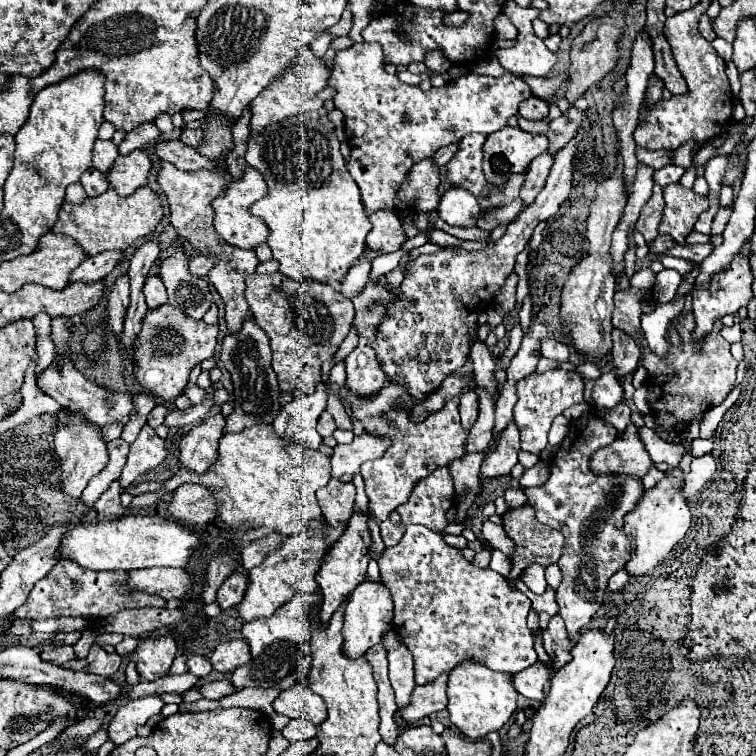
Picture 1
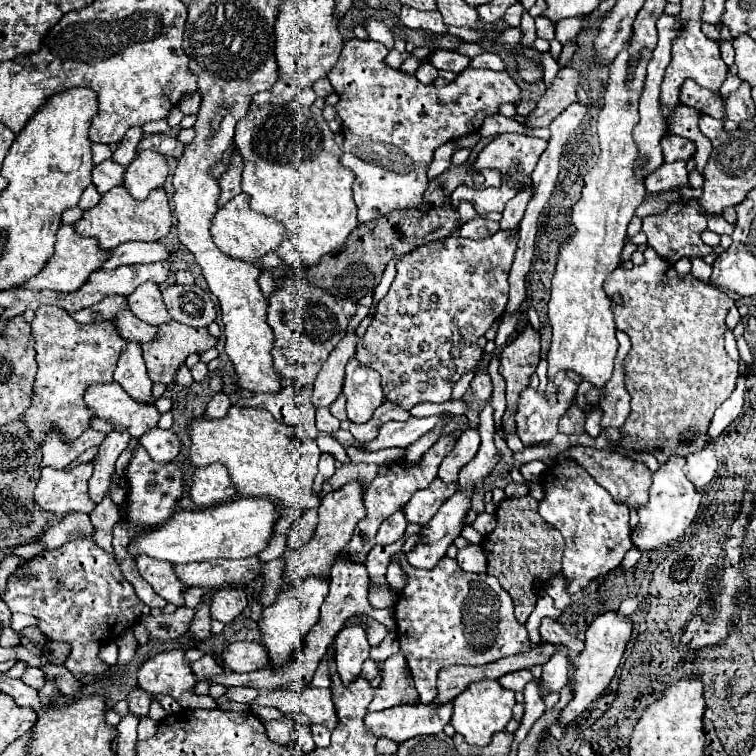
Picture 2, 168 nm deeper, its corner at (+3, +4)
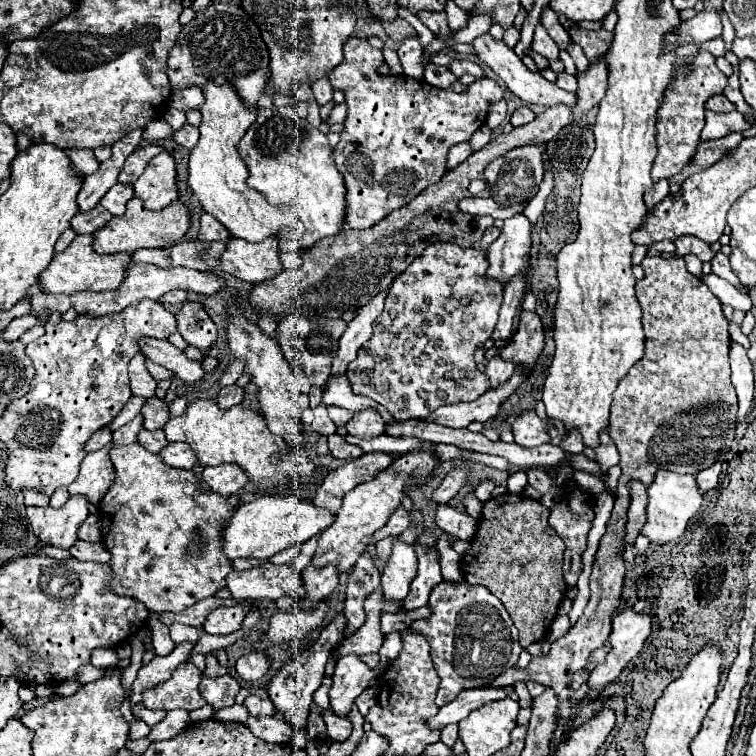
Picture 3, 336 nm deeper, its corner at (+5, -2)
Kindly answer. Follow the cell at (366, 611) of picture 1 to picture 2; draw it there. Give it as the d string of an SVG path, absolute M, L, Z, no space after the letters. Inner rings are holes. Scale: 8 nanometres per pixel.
M351 625L339 631L335 639L335 663L343 685L353 683L361 675L363 663L369 659L369 643L365 625Z

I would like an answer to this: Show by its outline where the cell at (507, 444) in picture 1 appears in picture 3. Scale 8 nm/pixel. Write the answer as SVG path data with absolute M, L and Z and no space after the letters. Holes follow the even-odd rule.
M521 311L519 327L509 345L501 351L505 361L513 361L523 371L531 371L535 367L537 357L543 351L543 323L537 313Z

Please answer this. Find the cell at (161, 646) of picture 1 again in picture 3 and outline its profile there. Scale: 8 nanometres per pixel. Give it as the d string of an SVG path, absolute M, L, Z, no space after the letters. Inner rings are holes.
M189 661L181 663L171 679L167 679L163 685L155 685L151 689L143 691L143 705L149 709L201 709L205 705L201 693L199 693L199 683L201 683L201 671L193 667Z

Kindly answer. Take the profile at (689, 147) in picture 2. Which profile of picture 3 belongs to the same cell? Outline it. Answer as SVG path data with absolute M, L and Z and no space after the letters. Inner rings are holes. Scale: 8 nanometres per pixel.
M729 133L721 139L709 139L709 141L699 141L697 145L697 151L691 159L691 165L697 165L697 167L709 167L713 165L717 159L721 159L729 149L737 147L737 143L743 139L741 133Z

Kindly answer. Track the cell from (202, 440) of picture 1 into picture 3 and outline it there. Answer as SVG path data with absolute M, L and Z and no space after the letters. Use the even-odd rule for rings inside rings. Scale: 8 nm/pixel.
M233 385L233 387L225 387L219 391L217 405L219 405L219 409L231 409L233 405L239 405L241 399L243 399L243 389Z

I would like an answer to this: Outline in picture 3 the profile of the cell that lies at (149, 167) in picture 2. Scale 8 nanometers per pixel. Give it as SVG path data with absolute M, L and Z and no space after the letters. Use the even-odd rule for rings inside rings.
M167 151L147 163L143 175L133 183L133 193L149 209L163 209L177 199L175 161Z

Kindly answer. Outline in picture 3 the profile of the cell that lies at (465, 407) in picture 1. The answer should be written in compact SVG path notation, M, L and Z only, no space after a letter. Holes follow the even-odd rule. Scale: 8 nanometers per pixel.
M497 355L491 357L489 363L485 365L485 375L489 377L489 383L493 387L507 383L513 377L513 371L515 371L515 365L511 361L505 361L505 359L497 357Z

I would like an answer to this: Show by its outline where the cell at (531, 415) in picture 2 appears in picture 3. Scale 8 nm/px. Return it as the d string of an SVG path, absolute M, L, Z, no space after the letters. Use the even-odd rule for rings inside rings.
M523 411L513 423L515 443L523 447L537 447L541 443L551 443L557 437L557 429L537 417L535 411Z

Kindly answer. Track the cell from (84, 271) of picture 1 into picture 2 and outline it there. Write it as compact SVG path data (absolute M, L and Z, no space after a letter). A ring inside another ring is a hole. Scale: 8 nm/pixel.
M123 243L111 251L111 259L101 269L115 269L121 265L133 265L133 263L155 263L165 261L173 255L163 243Z

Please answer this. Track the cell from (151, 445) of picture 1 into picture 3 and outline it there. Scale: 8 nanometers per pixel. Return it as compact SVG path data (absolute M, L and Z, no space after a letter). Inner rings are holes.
M169 443L159 451L159 457L167 465L179 467L179 469L191 469L197 463L197 457L187 443Z

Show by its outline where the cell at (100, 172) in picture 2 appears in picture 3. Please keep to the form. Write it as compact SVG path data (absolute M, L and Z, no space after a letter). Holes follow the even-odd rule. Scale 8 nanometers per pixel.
M115 183L101 199L101 205L113 213L113 215L121 215L125 213L125 201L129 201L133 197L133 187L123 185L123 183Z

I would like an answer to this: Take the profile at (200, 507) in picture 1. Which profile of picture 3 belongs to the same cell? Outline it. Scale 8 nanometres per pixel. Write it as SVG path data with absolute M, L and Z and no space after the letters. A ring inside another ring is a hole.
M223 463L219 467L205 467L201 479L207 483L207 487L213 493L223 495L223 497L237 495L247 483L245 471L237 469L237 465L229 465L229 463Z

